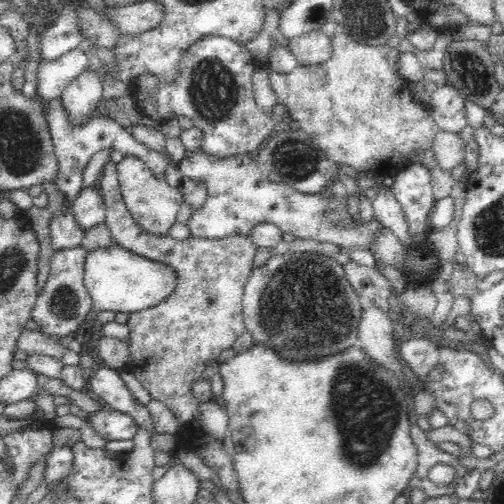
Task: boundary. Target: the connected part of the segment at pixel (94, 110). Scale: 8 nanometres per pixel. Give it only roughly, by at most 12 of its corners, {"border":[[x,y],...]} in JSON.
{"border":[[82,74],[60,99],[67,126],[82,128],[99,112],[102,81]]}

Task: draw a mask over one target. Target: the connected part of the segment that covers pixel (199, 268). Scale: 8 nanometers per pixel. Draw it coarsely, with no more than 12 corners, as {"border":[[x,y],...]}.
{"border":[[111,157],[98,191],[112,242],[178,269],[164,304],[131,315],[136,374],[176,423],[190,384],[240,339],[252,236],[140,230]]}

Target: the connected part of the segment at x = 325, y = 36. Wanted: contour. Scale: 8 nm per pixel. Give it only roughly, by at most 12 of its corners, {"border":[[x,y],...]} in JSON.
{"border":[[312,29],[288,37],[300,66],[328,60],[331,34]]}

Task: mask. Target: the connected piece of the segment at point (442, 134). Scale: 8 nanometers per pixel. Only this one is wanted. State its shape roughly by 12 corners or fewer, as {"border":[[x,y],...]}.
{"border":[[440,131],[434,138],[436,159],[447,171],[465,162],[459,132]]}

